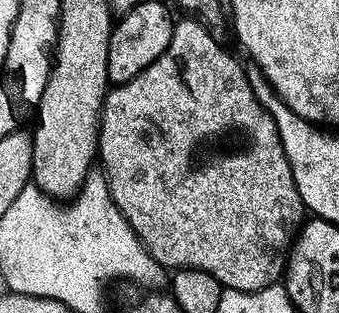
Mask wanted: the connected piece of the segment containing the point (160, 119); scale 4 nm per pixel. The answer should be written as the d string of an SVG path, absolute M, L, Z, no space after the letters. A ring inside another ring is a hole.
M180 18L175 23L169 45L155 61L137 77L127 83L112 86L103 100L103 110L99 121L99 149L97 152L101 170L107 176L107 188L117 205L117 209L125 217L133 229L133 233L141 241L141 245L153 256L164 269L201 269L209 273L209 277L217 277L219 284L228 291L260 291L278 284L284 278L287 257L292 242L297 234L297 225L305 219L303 198L293 181L293 169L289 165L289 157L285 157L285 149L281 137L277 133L277 125L265 109L257 101L251 88L252 80L247 79L243 67L223 48L220 40L211 34L197 20Z

